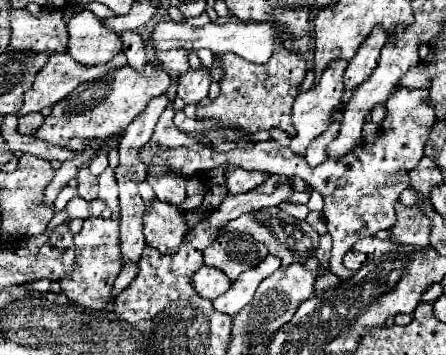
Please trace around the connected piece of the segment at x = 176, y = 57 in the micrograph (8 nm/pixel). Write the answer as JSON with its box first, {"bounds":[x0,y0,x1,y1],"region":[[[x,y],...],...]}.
{"bounds":[157,50,189,74],"region":[[[169,50],[169,52],[157,52],[157,60],[159,64],[171,72],[171,74],[181,74],[183,70],[189,68],[189,62],[187,62],[187,52],[185,50]]]}

